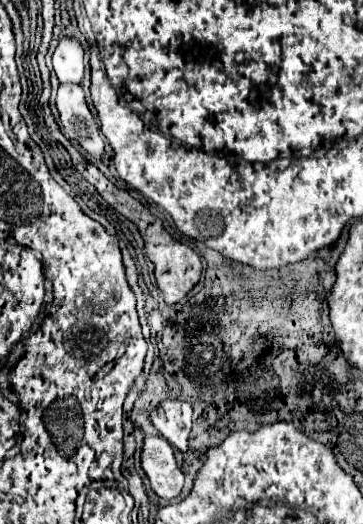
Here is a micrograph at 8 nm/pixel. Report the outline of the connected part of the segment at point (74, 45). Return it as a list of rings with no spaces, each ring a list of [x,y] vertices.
[[[61,36],[53,52],[53,68],[59,82],[83,80],[83,44],[73,36]]]

